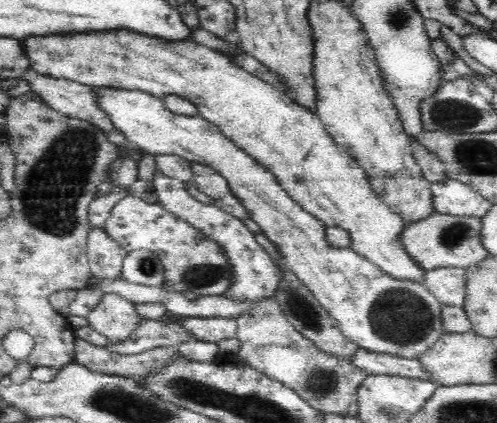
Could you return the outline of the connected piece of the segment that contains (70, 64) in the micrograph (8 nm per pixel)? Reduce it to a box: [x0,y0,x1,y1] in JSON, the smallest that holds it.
[20,28,427,285]

